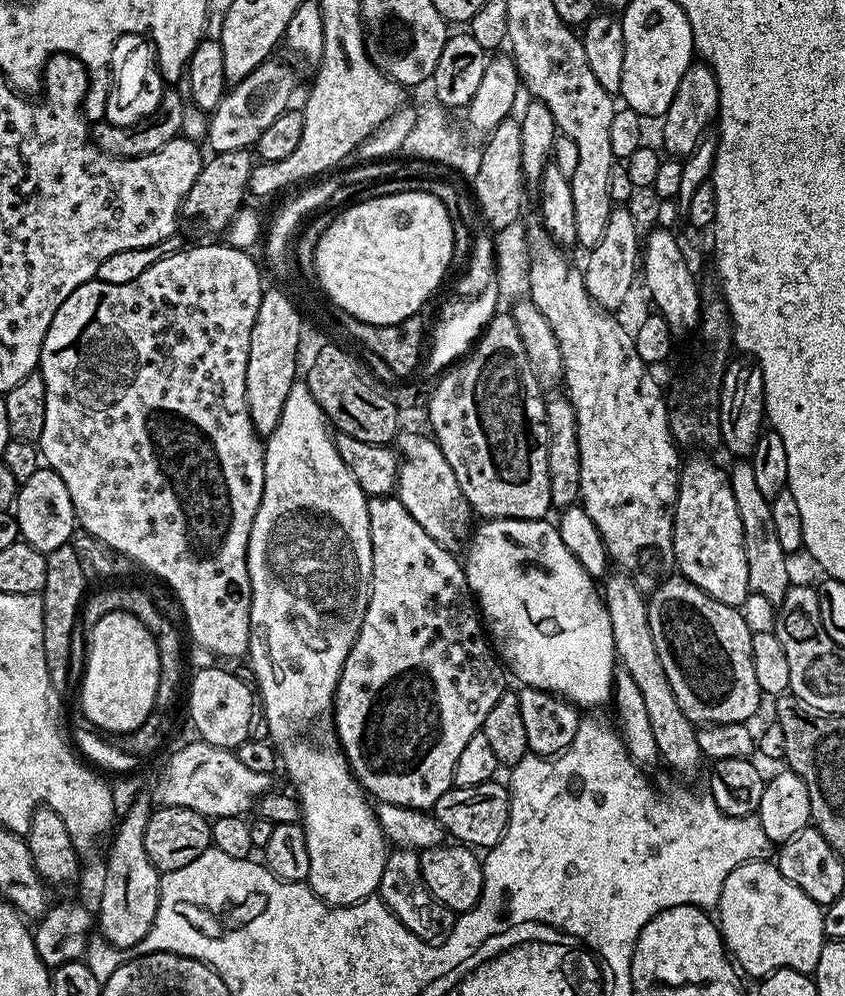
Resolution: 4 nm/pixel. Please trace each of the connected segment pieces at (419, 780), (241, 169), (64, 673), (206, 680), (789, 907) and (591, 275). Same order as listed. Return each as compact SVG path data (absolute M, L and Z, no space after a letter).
M395 495L374 496L368 502L368 517L370 518L370 542L372 543L372 593L368 595L366 614L362 618L362 626L354 646L344 663L344 669L336 687L334 701L334 717L336 716L336 736L338 747L348 760L360 787L369 797L375 798L382 804L397 804L407 808L435 809L438 798L446 794L453 787L454 766L458 762L458 754L470 742L475 732L481 731L486 722L486 714L494 710L494 702L506 690L504 676L506 668L498 659L489 637L486 635L485 625L478 611L478 605L468 590L468 579L464 573L463 563L453 553L447 552L438 542L434 542L426 530L411 517L406 506Z
M249 149L217 152L205 161L198 178L194 180L194 185L190 188L190 193L181 204L183 213L193 212L186 226L190 233L196 236L202 235L200 236L202 238L207 237L204 236L206 234L223 233L245 203L244 196L246 197L248 192L253 163L254 156Z
M71 543L63 544L62 546L58 546L53 552L49 552L46 555L46 584L44 591L42 593L42 599L44 601L44 613L42 614L42 650L46 654L46 670L50 674L50 682L54 686L54 690L58 693L64 694L67 693L66 690L68 688L68 675L72 672L72 639L76 636L76 624L78 628L78 621L82 616L82 605L86 599L86 591L84 592L84 587L90 584L90 581L87 576L82 574L82 562L78 562L78 554L74 554L74 550L72 549Z
M204 668L201 672L193 674L192 685L188 688L188 716L192 719L192 724L196 727L197 734L200 735L197 737L203 743L234 750L242 742L250 739L250 722L254 715L254 708L252 708L254 692L250 684L249 688L246 681L239 680L234 673L227 672L224 668Z
M748 860L742 866L730 870L720 891L719 912L718 927L720 935L724 937L724 947L741 973L749 972L755 978L769 976L780 968L815 973L822 946L826 943L824 913L821 905L815 904L809 896L802 894L802 890L798 890L794 882L782 878L775 863L768 860Z
M613 207L610 222L606 222L606 230L598 246L587 253L588 265L582 271L586 290L598 307L605 310L617 310L628 300L628 291L632 283L638 280L638 261L642 256L642 234L636 229L636 220L632 217L631 207Z

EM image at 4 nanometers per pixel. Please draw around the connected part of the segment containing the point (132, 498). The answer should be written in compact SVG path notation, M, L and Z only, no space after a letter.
M227 242L200 243L197 248L185 247L154 262L154 266L138 274L134 282L107 284L90 279L58 306L58 314L54 314L50 330L46 330L38 365L42 382L46 382L46 426L42 426L38 447L43 463L56 472L58 478L66 482L66 490L70 490L77 525L127 556L133 565L141 564L146 571L153 572L176 595L188 632L198 647L216 656L243 657L250 638L250 526L254 526L254 514L258 514L264 485L264 444L256 434L246 406L246 358L250 358L250 330L254 330L254 318L258 318L262 268L243 248L231 248Z

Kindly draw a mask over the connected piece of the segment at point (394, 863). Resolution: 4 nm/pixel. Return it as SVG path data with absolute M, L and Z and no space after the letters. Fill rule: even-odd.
M393 847L386 858L386 866L382 866L382 878L378 889L378 898L391 912L410 930L419 940L439 942L445 940L452 933L452 927L456 924L457 913L446 907L438 898L432 896L432 892L426 886L422 878L422 866L420 865L420 852L415 848Z

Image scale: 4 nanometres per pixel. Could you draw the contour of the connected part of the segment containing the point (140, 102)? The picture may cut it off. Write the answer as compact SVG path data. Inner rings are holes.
M143 34L118 38L112 48L112 91L104 107L104 120L114 126L131 128L156 113L166 91L166 81L160 74L156 45Z

